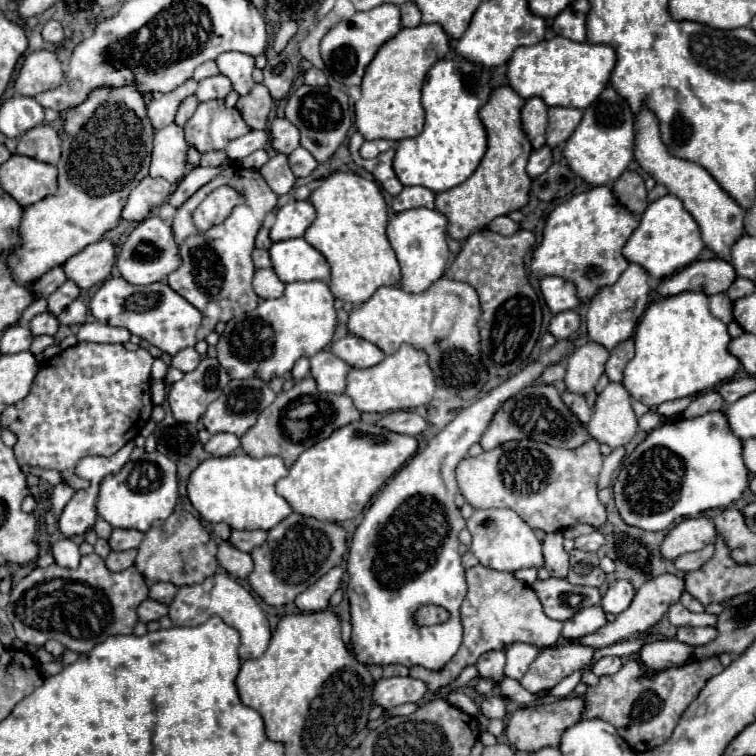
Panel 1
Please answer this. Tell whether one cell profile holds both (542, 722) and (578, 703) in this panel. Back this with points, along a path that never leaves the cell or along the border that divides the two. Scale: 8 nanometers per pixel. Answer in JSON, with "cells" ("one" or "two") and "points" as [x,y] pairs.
{"cells":"one","points":[[561,714]]}

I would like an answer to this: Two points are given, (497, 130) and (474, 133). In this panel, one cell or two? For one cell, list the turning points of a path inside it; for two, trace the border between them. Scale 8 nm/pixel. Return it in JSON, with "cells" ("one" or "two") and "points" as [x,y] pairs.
{"cells":"two","points":[[458,185],[459,183],[464,183],[476,171],[488,149],[486,127],[480,118],[480,110],[490,100],[495,87]]}

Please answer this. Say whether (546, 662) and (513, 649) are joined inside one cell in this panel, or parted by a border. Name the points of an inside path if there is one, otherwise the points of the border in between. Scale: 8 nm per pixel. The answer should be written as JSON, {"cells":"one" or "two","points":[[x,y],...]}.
{"cells":"two","points":[[520,681],[532,665],[532,662],[538,657],[541,649]]}

